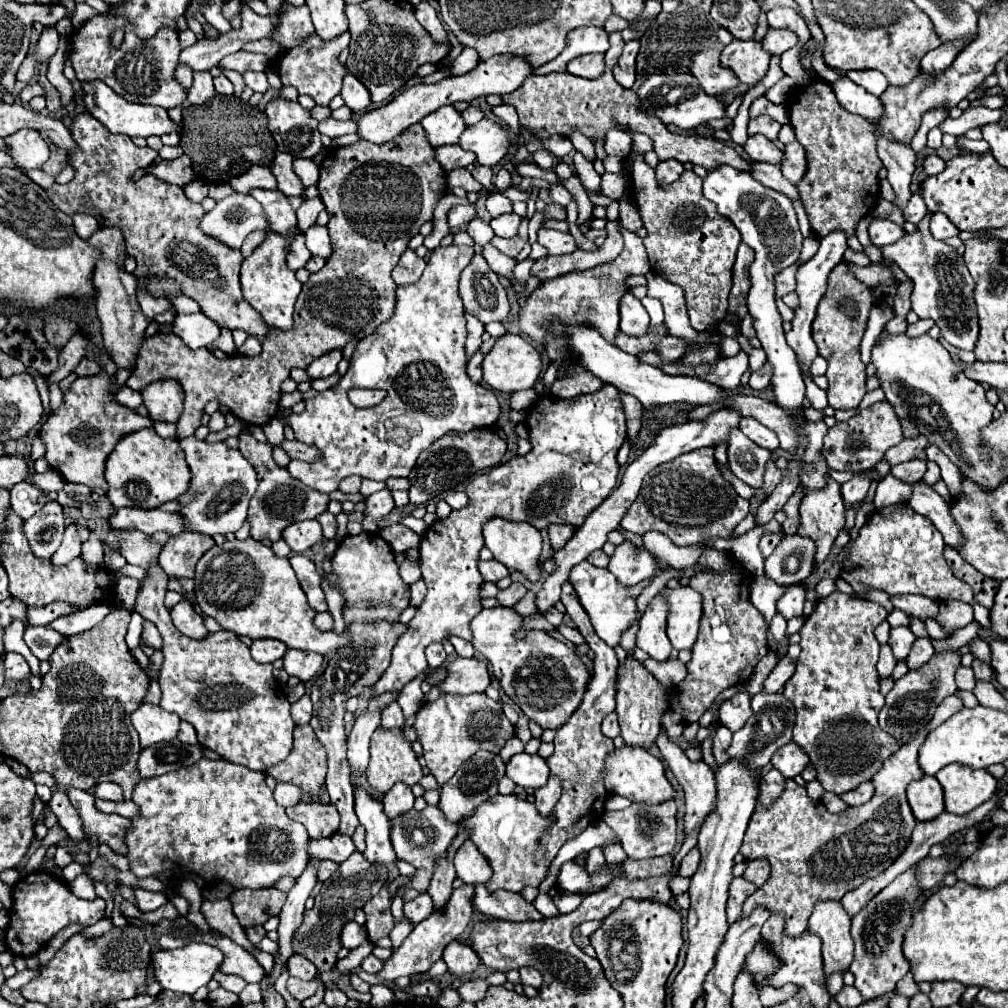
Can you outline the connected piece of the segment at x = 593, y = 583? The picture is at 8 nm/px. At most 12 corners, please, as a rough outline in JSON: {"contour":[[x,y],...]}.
{"contour":[[606,570],[570,572],[596,634],[616,646],[636,600]]}

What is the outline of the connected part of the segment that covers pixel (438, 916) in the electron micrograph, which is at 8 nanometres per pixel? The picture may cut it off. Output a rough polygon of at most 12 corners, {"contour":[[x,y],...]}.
{"contour":[[472,884],[452,892],[384,962],[380,980],[426,972],[470,922]]}

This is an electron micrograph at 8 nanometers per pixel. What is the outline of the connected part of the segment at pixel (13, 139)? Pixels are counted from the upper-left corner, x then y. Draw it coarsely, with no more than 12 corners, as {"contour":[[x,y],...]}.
{"contour":[[36,130],[4,138],[16,166],[42,168],[50,148]]}

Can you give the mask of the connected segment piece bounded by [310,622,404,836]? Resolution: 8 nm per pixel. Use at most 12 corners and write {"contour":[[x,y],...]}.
{"contour":[[352,624],[310,688],[310,726],[328,752],[326,788],[354,834],[346,700],[390,666],[404,624]]}

